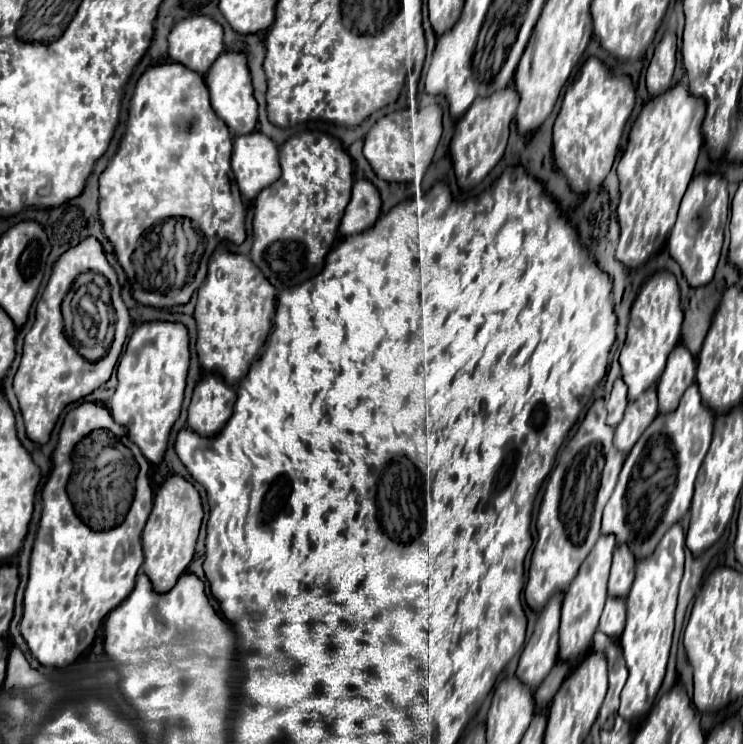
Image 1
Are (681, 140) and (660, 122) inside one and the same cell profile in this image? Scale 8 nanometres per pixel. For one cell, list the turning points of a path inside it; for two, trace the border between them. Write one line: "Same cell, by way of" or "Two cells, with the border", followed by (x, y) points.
Same cell, by way of (673, 135), (669, 126)

